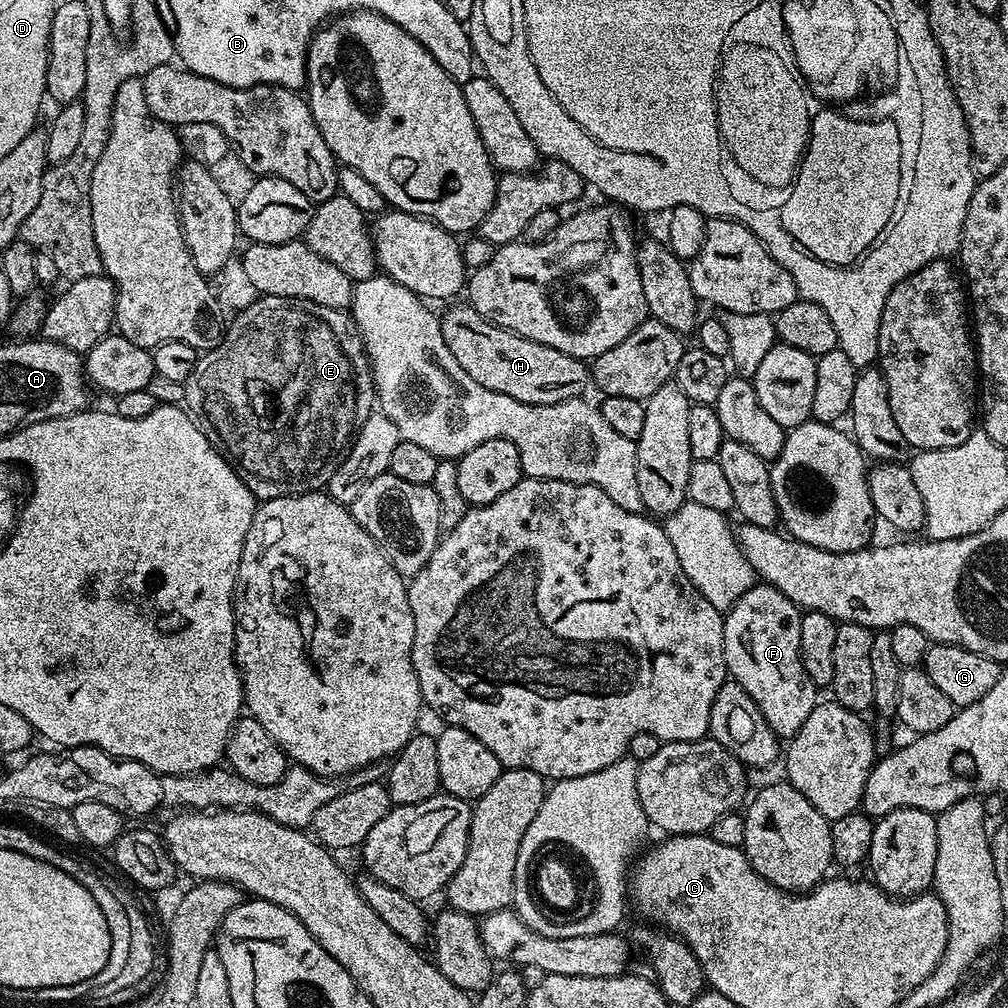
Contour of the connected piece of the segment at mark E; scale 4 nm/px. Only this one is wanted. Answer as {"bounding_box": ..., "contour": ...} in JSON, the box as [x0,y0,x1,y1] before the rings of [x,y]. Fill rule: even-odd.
{"bounding_box":[182,295,376,502],"contour":[[[257,295],[252,305],[246,306],[245,309],[233,315],[230,322],[232,325],[229,328],[227,325],[220,345],[207,349],[199,357],[188,380],[182,384],[185,400],[183,403],[187,411],[203,425],[210,443],[223,456],[224,461],[235,470],[238,478],[242,478],[242,482],[252,491],[257,501],[263,502],[283,496],[297,496],[303,492],[321,491],[334,474],[334,470],[340,465],[342,457],[347,453],[357,428],[363,426],[376,404],[376,383],[372,380],[372,369],[368,366],[368,356],[364,352],[364,343],[358,326],[343,308],[318,306],[309,300],[299,300],[289,296],[262,295]]]}

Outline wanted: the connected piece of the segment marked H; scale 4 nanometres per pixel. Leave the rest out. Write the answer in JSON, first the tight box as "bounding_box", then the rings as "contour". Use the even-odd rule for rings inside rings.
{"bounding_box":[440,302,590,404],"contour":[[[467,302],[455,304],[453,303],[451,306],[448,306],[453,306],[453,308],[446,309],[440,316],[442,338],[446,342],[446,346],[450,346],[450,354],[454,354],[454,358],[458,358],[458,366],[462,366],[462,370],[466,370],[466,374],[470,374],[470,378],[474,378],[474,382],[486,386],[486,390],[498,390],[498,394],[510,394],[510,398],[518,398],[518,402],[526,402],[527,404],[557,404],[563,400],[574,400],[583,397],[585,395],[584,391],[590,388],[590,368],[585,361],[575,360],[570,354],[562,354],[562,350],[554,350],[550,346],[542,346],[530,338],[522,338],[510,330],[500,328],[497,324],[492,324],[486,318],[482,318],[482,314],[478,314],[478,310],[474,310],[471,304]]]}

